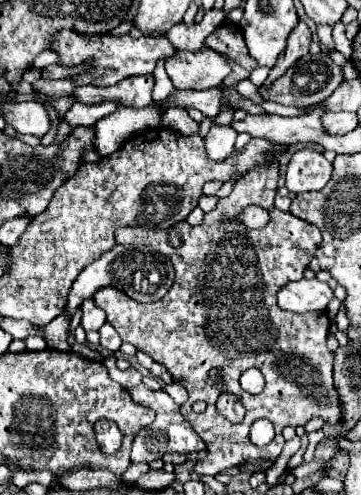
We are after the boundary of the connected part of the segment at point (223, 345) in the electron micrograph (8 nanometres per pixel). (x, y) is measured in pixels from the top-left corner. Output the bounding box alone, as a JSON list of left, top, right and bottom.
[94,161,342,475]

